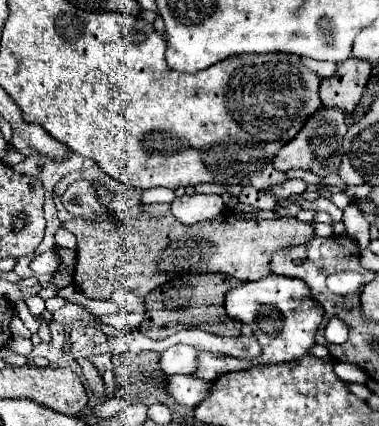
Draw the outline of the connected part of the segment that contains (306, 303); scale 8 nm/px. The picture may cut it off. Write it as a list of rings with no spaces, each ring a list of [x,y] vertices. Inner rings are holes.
[[[268,275],[258,281],[242,283],[234,287],[224,297],[224,307],[228,317],[248,323],[262,347],[262,353],[252,359],[254,365],[268,365],[268,363],[282,363],[292,361],[306,355],[308,347],[314,345],[314,335],[322,321],[322,305],[312,299],[310,289],[302,279],[282,277],[282,275]]]

